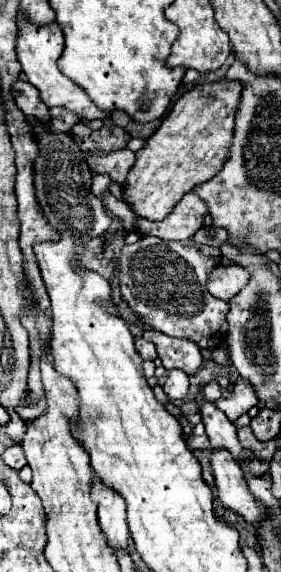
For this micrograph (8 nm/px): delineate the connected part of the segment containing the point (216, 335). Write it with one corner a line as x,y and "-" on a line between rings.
141,237
135,245
125,245
117,259
121,299
139,317
141,323
171,337
187,337
201,349
215,349
227,337
229,303
207,291
209,273
219,265
221,253
215,247
201,245
193,239
163,241

